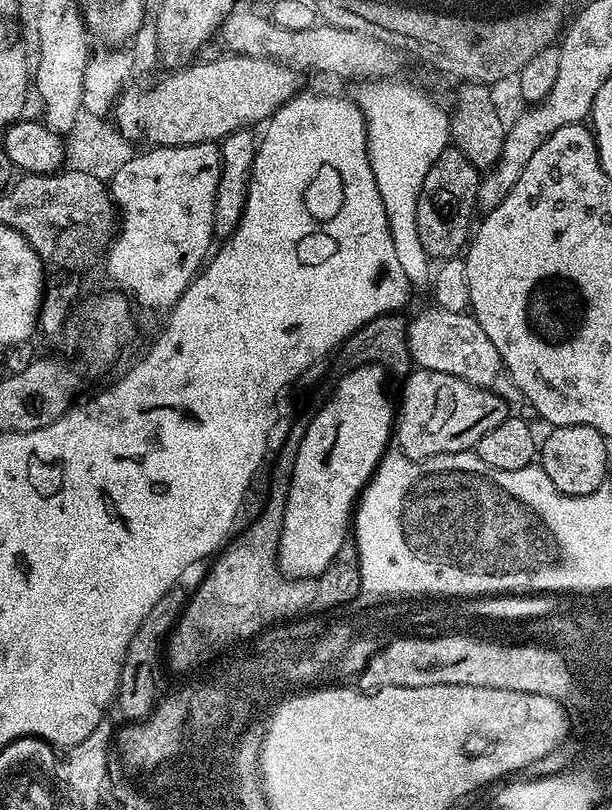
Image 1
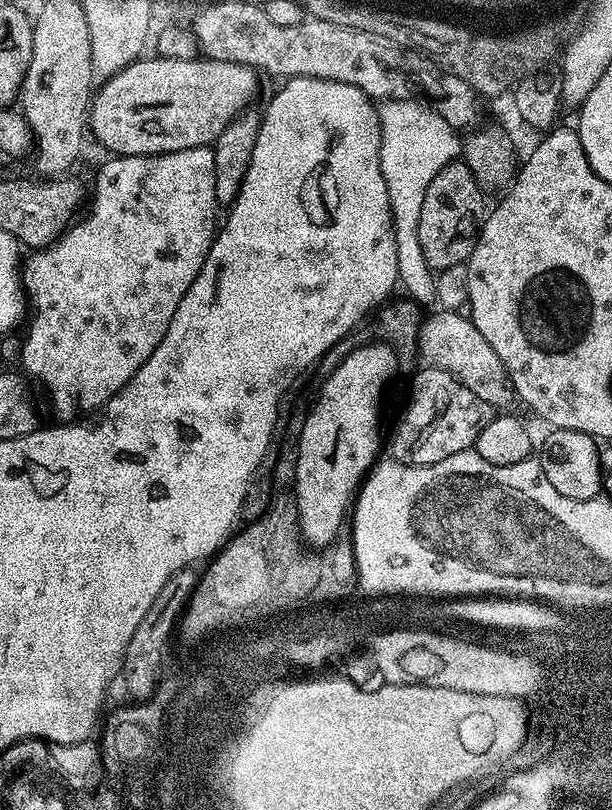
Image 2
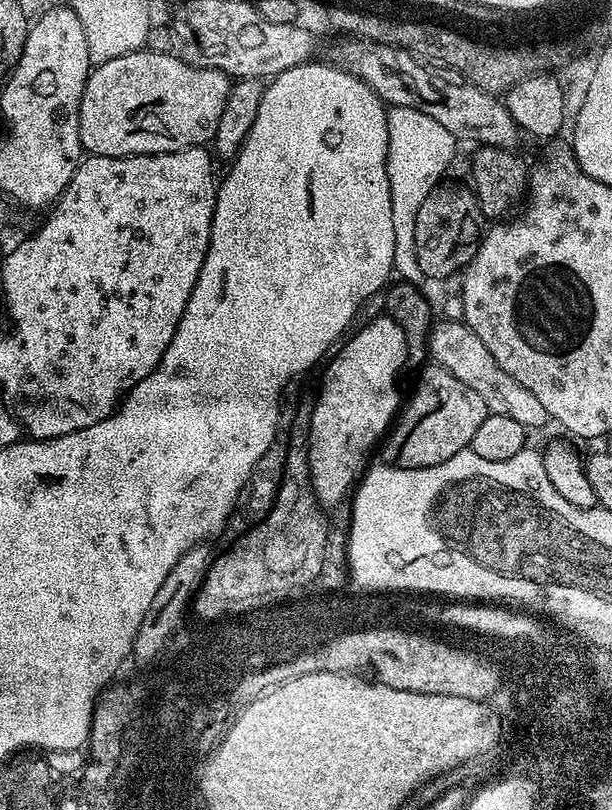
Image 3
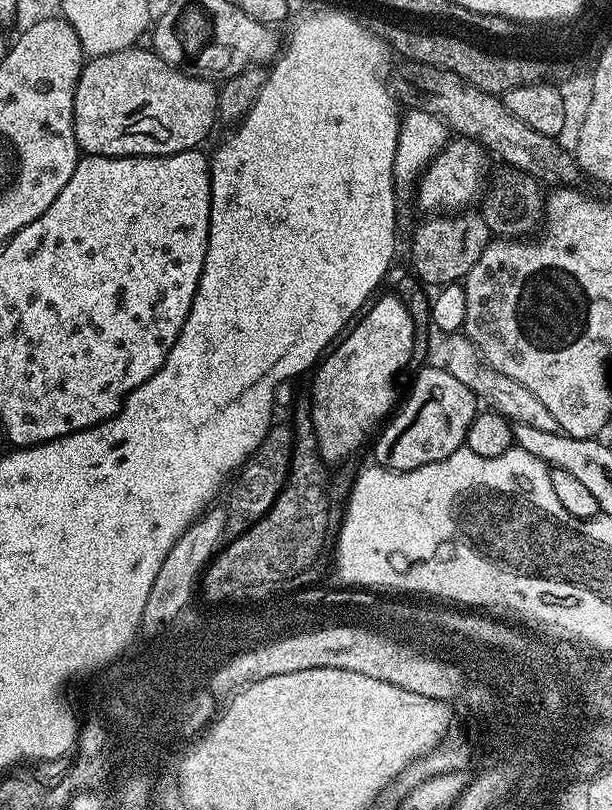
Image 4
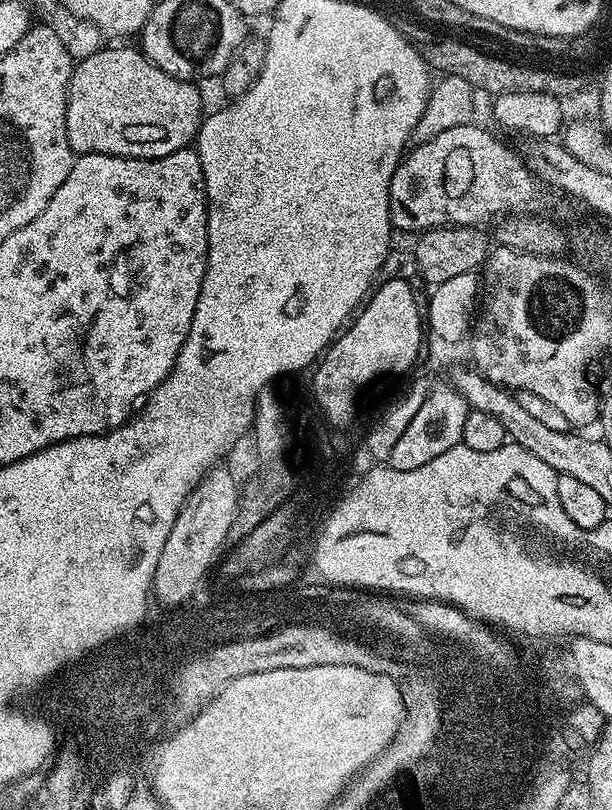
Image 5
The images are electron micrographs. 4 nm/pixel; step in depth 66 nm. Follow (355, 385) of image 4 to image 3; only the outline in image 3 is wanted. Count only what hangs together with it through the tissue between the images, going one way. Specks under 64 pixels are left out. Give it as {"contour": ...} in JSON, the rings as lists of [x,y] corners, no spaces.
{"contour":[[[380,314],[373,324],[366,325],[361,332],[354,332],[339,345],[340,356],[333,355],[327,361],[328,369],[320,384],[320,393],[314,396],[309,426],[309,466],[316,499],[324,506],[341,502],[353,489],[365,467],[368,451],[375,446],[376,439],[378,444],[391,429],[402,404],[402,396],[400,400],[396,393],[396,375],[400,367],[408,364],[406,334],[402,326],[398,326],[391,316]]]}

